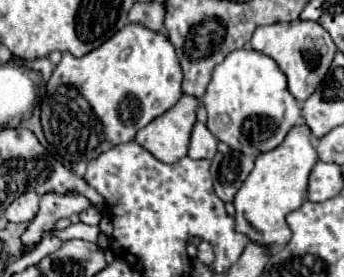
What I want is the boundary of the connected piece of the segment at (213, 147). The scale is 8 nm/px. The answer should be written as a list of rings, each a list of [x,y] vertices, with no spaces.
[[[195,123],[192,129],[187,155],[191,159],[213,159],[217,153],[217,139],[205,123]]]

